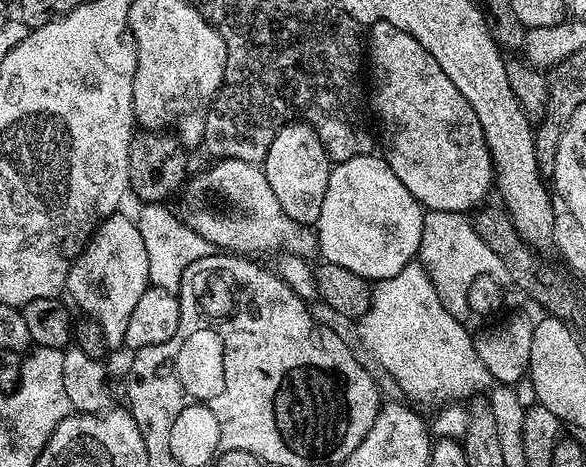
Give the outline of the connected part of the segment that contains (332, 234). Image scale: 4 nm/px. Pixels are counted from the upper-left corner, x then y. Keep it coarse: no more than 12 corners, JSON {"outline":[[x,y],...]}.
{"outline":[[382,155],[340,160],[317,252],[369,282],[419,255],[423,205]]}

